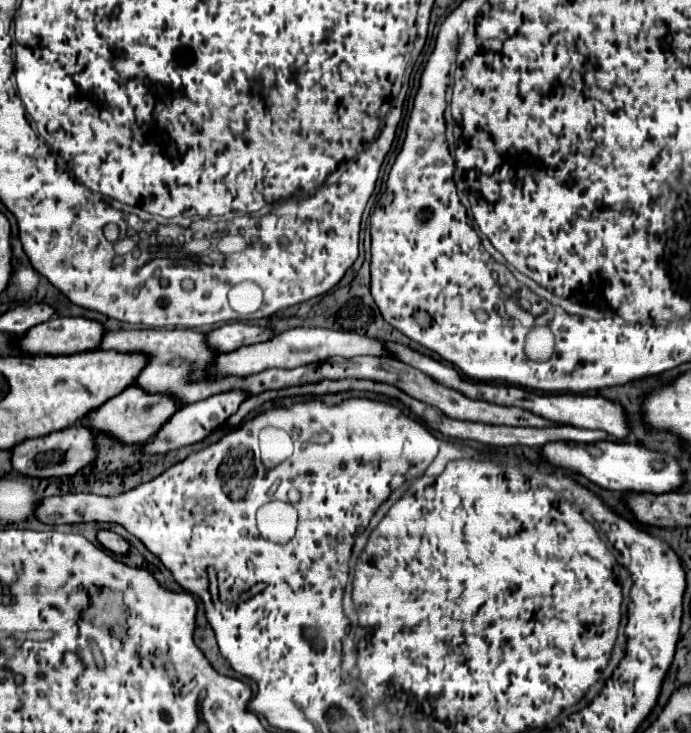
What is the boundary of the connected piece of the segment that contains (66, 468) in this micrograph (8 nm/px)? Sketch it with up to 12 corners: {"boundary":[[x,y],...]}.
{"boundary":[[72,424],[10,452],[32,478],[72,476],[96,456],[88,428]]}

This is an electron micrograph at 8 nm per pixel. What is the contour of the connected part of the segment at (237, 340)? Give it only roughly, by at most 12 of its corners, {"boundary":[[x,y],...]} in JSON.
{"boundary":[[224,324],[206,334],[216,352],[270,340],[272,332],[248,324]]}

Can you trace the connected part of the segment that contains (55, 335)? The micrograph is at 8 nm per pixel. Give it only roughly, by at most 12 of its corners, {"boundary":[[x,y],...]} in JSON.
{"boundary":[[52,318],[30,328],[26,354],[94,350],[104,328],[86,318]]}

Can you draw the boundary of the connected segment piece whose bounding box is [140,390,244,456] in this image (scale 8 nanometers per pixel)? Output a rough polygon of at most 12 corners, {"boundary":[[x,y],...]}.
{"boundary":[[244,392],[182,406],[142,454],[166,454],[204,440],[232,416]]}

